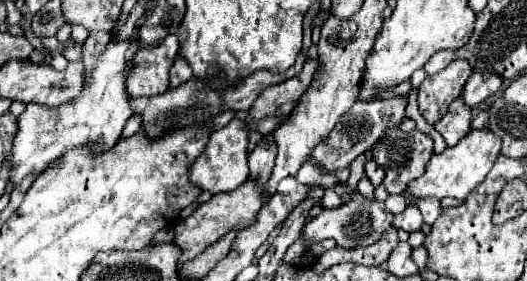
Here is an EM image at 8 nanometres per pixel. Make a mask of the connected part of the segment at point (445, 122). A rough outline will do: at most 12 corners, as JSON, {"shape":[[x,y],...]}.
{"shape":[[463,96],[435,124],[447,146],[471,130],[473,110]]}

